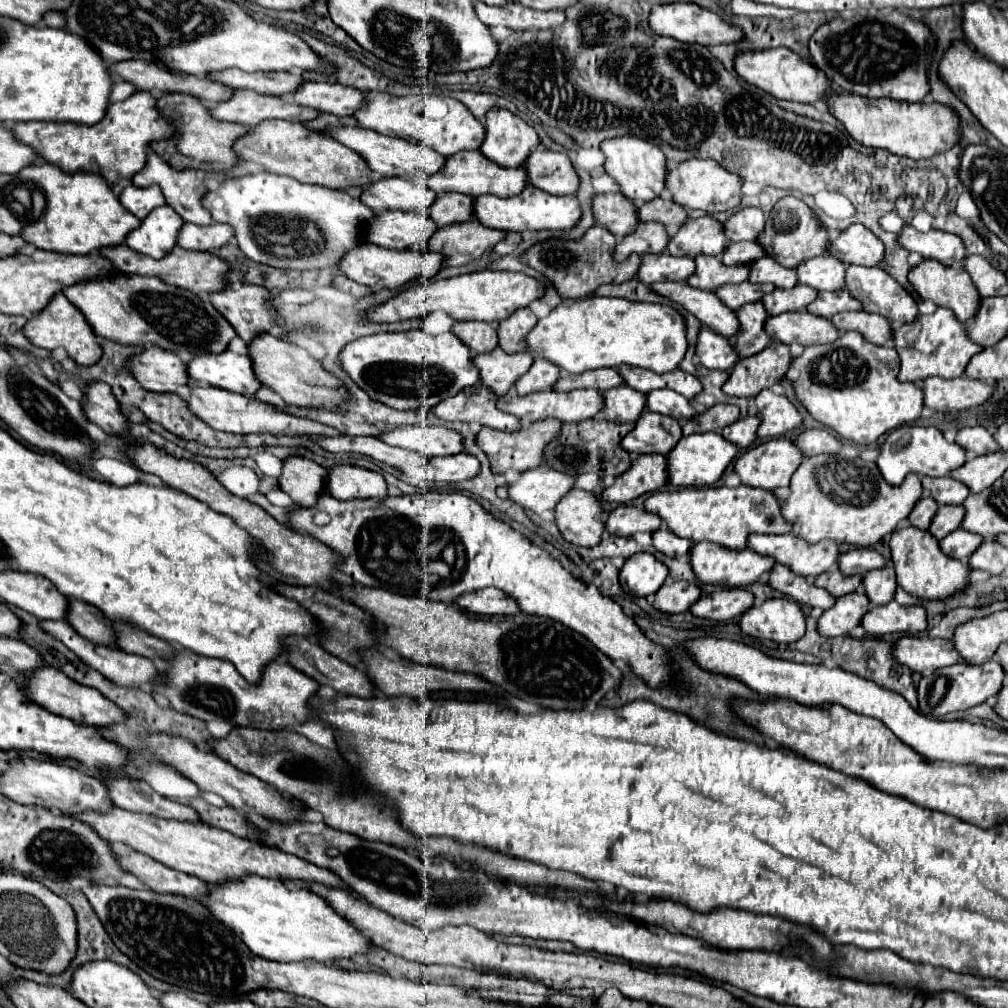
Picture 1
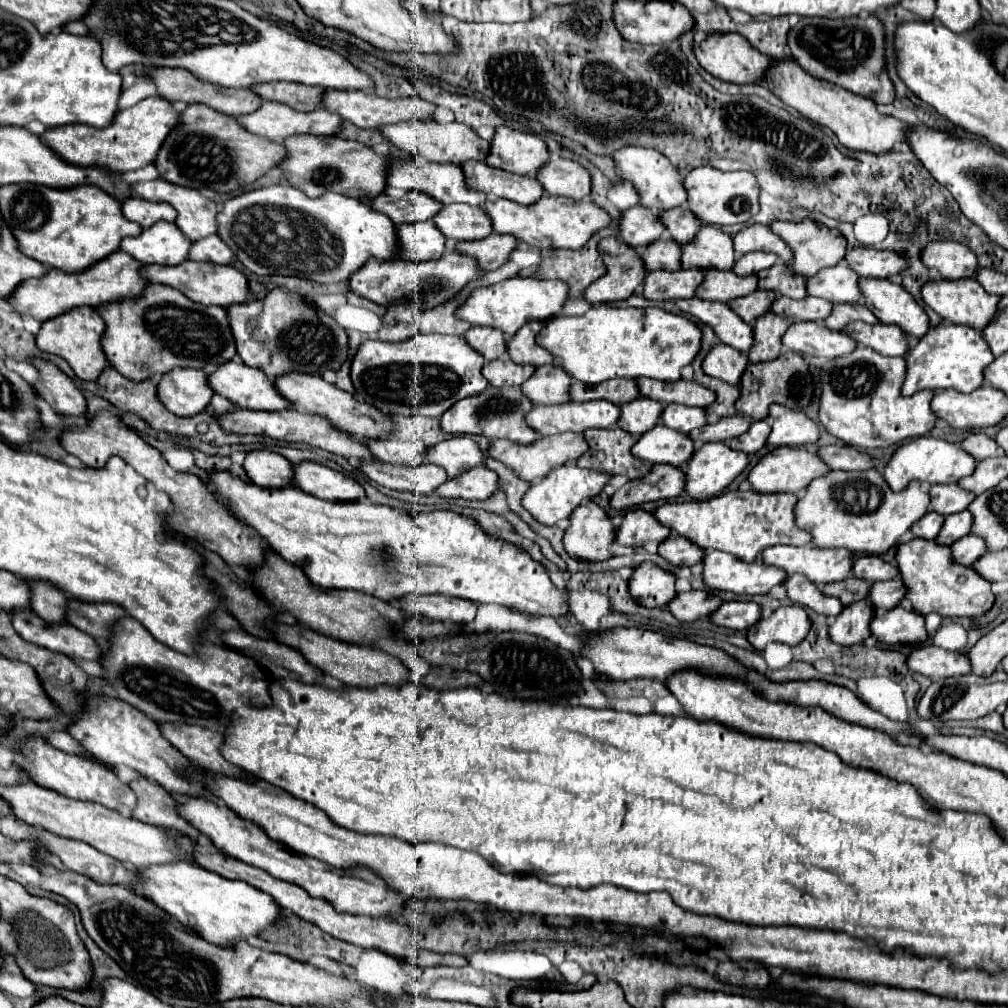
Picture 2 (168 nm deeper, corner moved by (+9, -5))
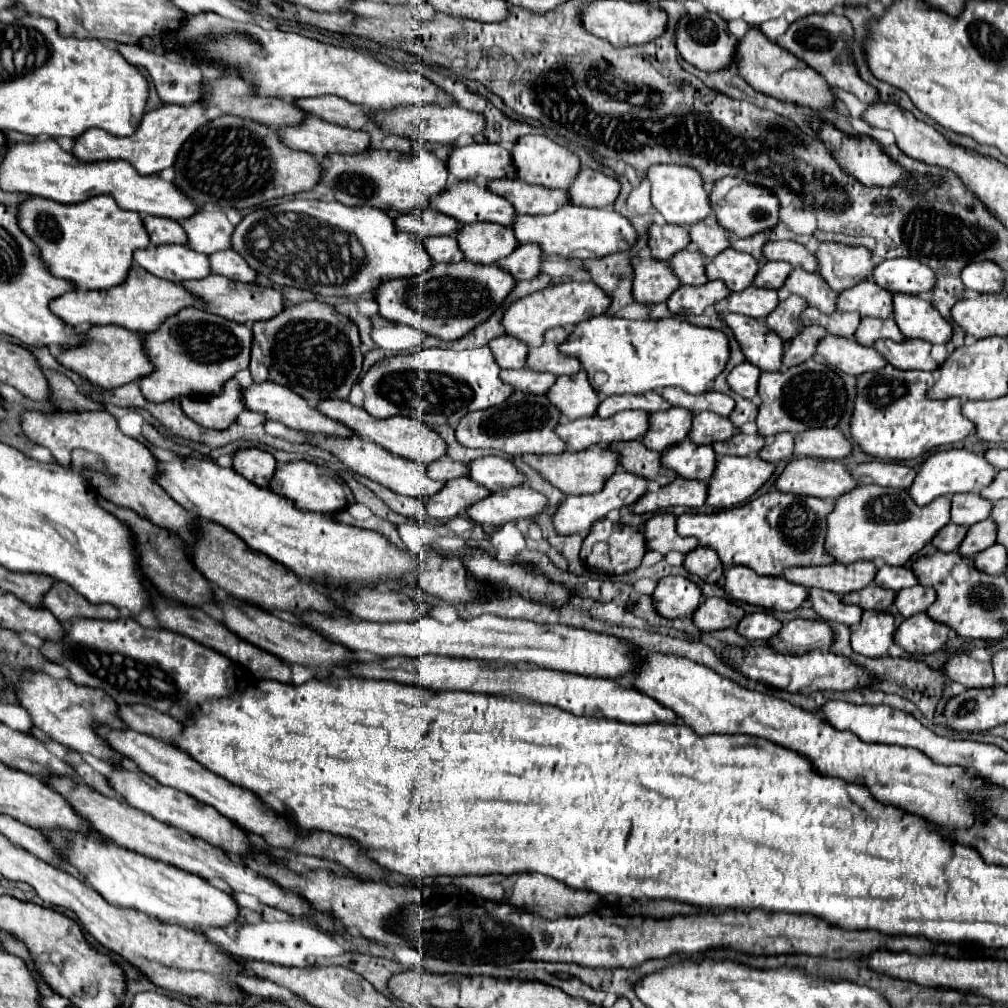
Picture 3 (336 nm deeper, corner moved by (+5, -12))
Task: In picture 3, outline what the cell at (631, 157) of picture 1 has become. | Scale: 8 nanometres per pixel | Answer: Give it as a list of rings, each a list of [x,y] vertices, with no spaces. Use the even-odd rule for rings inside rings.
[[[652,165],[652,169],[646,171],[646,179],[652,187],[652,205],[666,219],[666,223],[690,227],[696,221],[712,215],[708,193],[702,189],[702,179],[694,169],[682,165]]]

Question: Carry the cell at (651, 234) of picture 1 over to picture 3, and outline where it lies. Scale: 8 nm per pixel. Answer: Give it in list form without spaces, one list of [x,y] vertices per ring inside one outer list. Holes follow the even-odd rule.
[[[694,247],[676,253],[668,265],[682,285],[702,285],[708,281],[704,273],[704,257]]]

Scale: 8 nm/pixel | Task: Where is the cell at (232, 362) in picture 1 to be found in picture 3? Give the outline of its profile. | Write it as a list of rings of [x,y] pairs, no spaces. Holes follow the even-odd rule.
[[[272,381],[252,383],[248,389],[242,389],[242,401],[244,401],[244,405],[250,411],[262,413],[266,419],[280,421],[286,427],[302,431],[302,433],[322,433],[322,435],[334,435],[334,437],[348,437],[348,435],[352,435],[352,431],[346,425],[342,425],[342,423],[338,423],[334,419],[328,419],[326,415],[322,415],[314,407],[310,407],[298,393],[294,393],[292,389],[288,389],[284,385],[276,385]]]

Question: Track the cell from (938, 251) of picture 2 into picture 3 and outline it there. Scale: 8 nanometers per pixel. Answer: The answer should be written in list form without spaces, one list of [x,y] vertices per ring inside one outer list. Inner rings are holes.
[[[980,261],[980,263],[966,265],[960,271],[960,279],[968,289],[976,293],[1000,293],[1002,291],[1000,281],[1004,279],[1004,273],[996,263]]]

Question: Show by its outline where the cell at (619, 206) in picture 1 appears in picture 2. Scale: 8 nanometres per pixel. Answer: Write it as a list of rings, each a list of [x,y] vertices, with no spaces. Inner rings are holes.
[[[644,206],[622,210],[622,222],[620,222],[620,238],[628,242],[632,248],[638,246],[650,246],[658,238],[666,236],[666,226],[660,222],[658,212],[648,210]]]

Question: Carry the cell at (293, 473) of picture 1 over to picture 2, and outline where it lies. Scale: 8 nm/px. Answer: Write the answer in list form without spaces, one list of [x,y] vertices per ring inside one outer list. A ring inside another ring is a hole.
[[[250,450],[242,464],[248,478],[262,488],[284,488],[292,480],[292,464],[270,450]]]

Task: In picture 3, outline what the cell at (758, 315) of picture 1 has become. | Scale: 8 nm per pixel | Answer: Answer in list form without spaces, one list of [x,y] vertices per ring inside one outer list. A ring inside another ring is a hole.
[[[820,325],[802,327],[800,333],[796,333],[796,337],[792,341],[788,341],[784,347],[784,369],[792,367],[792,365],[800,365],[802,361],[810,359],[814,355],[816,341],[824,335],[826,335],[826,331]]]

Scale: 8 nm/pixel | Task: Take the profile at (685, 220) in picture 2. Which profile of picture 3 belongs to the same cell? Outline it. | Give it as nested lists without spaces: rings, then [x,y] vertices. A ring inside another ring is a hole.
[[[706,217],[704,221],[698,221],[696,225],[688,227],[690,241],[698,247],[700,253],[704,253],[706,259],[716,257],[716,253],[730,247],[728,243],[728,231],[724,231],[714,217]]]

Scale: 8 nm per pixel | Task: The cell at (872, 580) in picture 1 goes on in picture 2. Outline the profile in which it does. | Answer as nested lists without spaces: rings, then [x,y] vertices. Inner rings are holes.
[[[900,578],[886,580],[886,582],[874,582],[870,600],[874,602],[876,608],[892,610],[892,608],[896,608],[902,602],[906,592],[908,590],[906,590],[906,586],[904,586],[904,582]]]

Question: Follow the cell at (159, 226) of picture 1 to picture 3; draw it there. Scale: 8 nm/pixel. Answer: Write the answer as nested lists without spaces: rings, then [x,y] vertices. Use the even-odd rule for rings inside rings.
[[[150,245],[148,249],[138,249],[134,253],[134,261],[156,277],[172,283],[210,275],[208,257],[204,253],[196,253],[188,245]]]

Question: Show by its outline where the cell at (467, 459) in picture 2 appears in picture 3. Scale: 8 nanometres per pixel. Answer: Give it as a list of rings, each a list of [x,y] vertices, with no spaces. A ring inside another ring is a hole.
[[[478,457],[476,461],[470,461],[466,465],[468,477],[478,485],[484,485],[488,491],[500,491],[524,483],[524,475],[504,457]]]

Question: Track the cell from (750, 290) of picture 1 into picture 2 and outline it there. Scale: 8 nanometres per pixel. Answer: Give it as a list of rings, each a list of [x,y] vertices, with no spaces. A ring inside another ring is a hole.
[[[756,290],[756,294],[750,294],[748,298],[740,298],[736,302],[730,302],[730,306],[744,318],[744,322],[756,322],[762,314],[766,314],[776,300],[776,294],[770,290]]]

